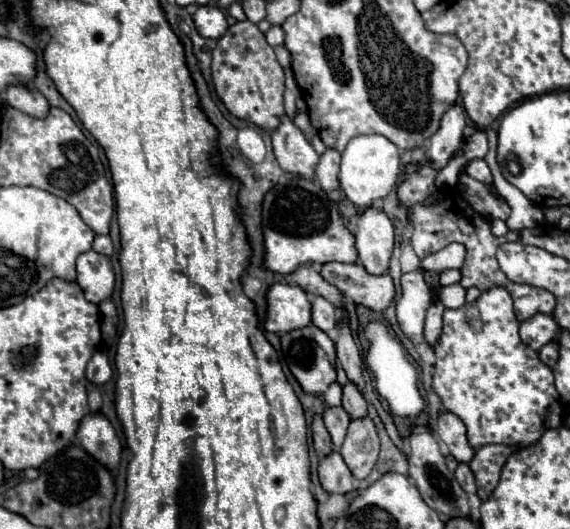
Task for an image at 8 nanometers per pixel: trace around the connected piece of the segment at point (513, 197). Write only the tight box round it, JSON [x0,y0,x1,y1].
[485,131,543,231]

